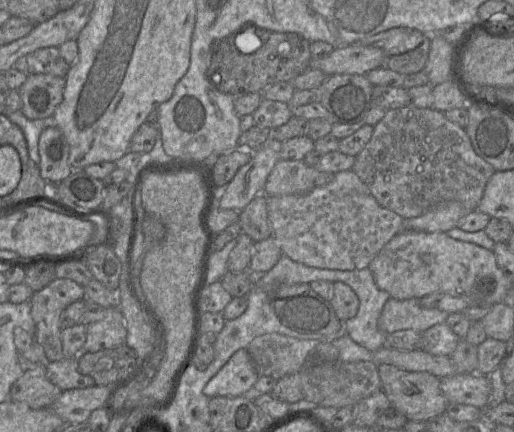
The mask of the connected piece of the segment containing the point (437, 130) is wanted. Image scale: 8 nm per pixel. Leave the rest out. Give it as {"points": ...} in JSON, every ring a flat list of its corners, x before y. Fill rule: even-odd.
{"points":[[410,103,408,106,386,111,382,120,374,126,374,131,370,141,355,157,352,171,367,185,374,198,382,207,395,212,403,219,410,219,424,214,427,210,436,205,450,201,462,203,468,211,477,210,486,184,496,170,491,164,476,154,465,129,447,120,444,112,440,112,434,108,418,108]]}

